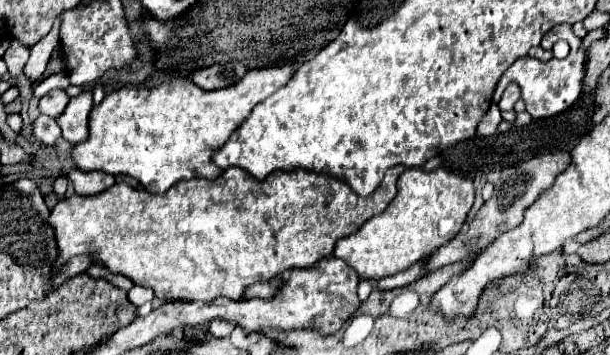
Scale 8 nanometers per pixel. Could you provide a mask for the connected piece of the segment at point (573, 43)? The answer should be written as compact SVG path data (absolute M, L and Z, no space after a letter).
M558 25L554 29L550 29L550 33L546 33L546 37L542 39L542 47L544 49L552 49L552 45L558 39L566 39L570 45L570 53L566 59L556 59L552 57L550 61L538 61L532 57L520 57L518 61L514 61L514 65L502 75L498 87L493 94L493 101L498 103L500 97L506 89L508 83L518 83L522 89L522 99L526 103L526 111L534 117L552 117L558 115L562 111L566 111L582 93L582 77L584 77L584 65L586 65L586 53L580 47L580 37L576 37L570 29L570 25Z

